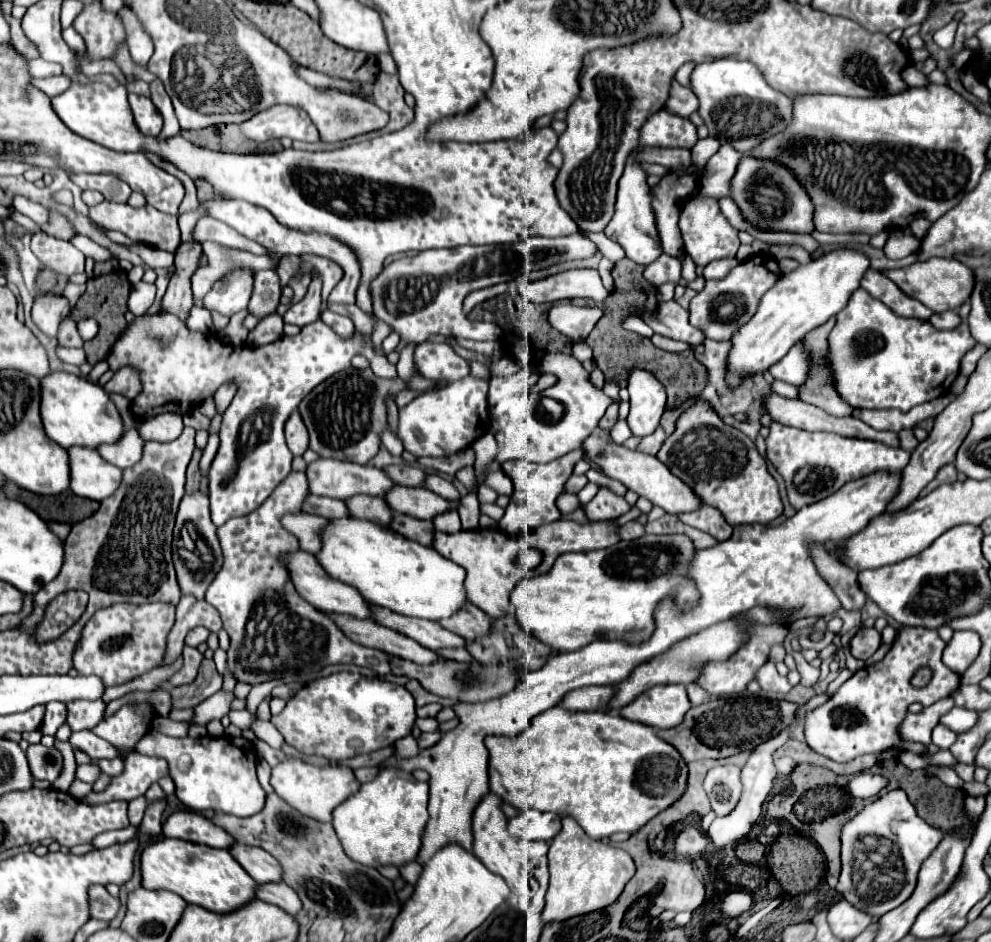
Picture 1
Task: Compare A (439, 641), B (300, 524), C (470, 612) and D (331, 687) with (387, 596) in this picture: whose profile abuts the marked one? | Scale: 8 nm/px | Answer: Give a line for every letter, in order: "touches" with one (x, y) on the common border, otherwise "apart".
A: touches (402, 613)
B: touches (321, 542)
C: touches (453, 613)
D: apart

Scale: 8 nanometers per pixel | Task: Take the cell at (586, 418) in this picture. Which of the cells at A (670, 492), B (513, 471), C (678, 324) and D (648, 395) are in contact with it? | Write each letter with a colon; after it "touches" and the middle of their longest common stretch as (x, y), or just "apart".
A: touches (588, 435)
B: touches (541, 462)
C: apart
D: apart

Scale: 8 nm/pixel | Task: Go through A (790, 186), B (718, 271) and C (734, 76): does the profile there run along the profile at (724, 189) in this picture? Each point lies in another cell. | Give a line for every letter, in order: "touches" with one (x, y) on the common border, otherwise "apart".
A: touches (734, 175)
B: apart
C: touches (732, 147)

